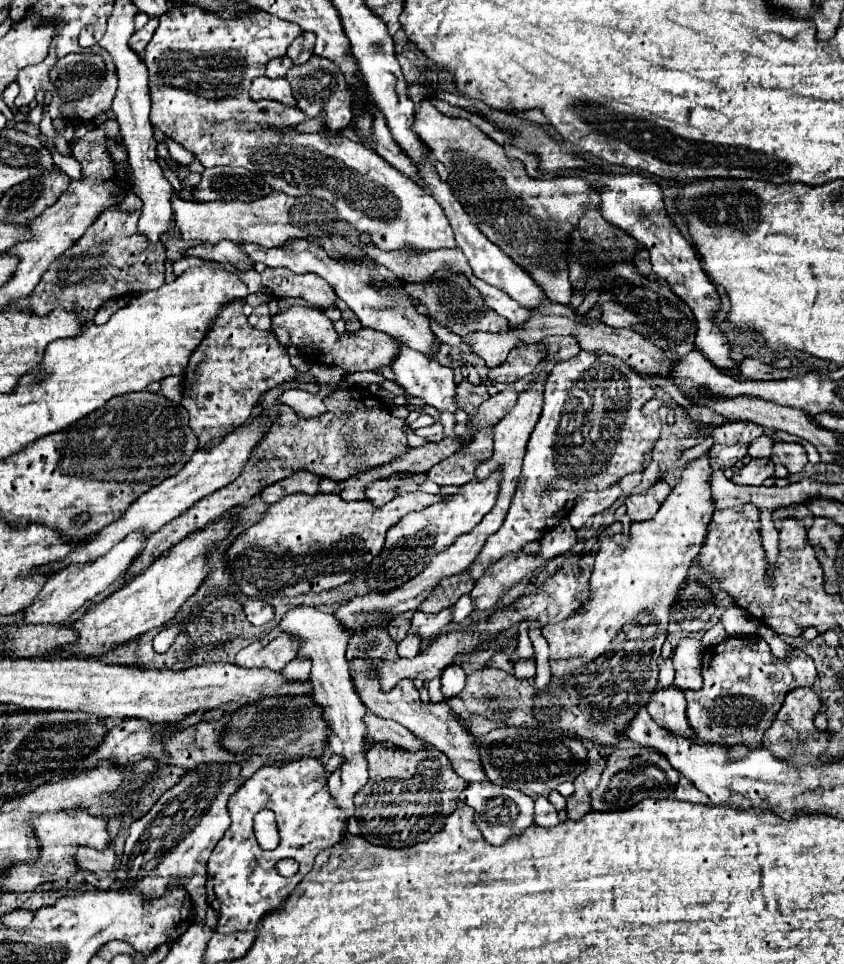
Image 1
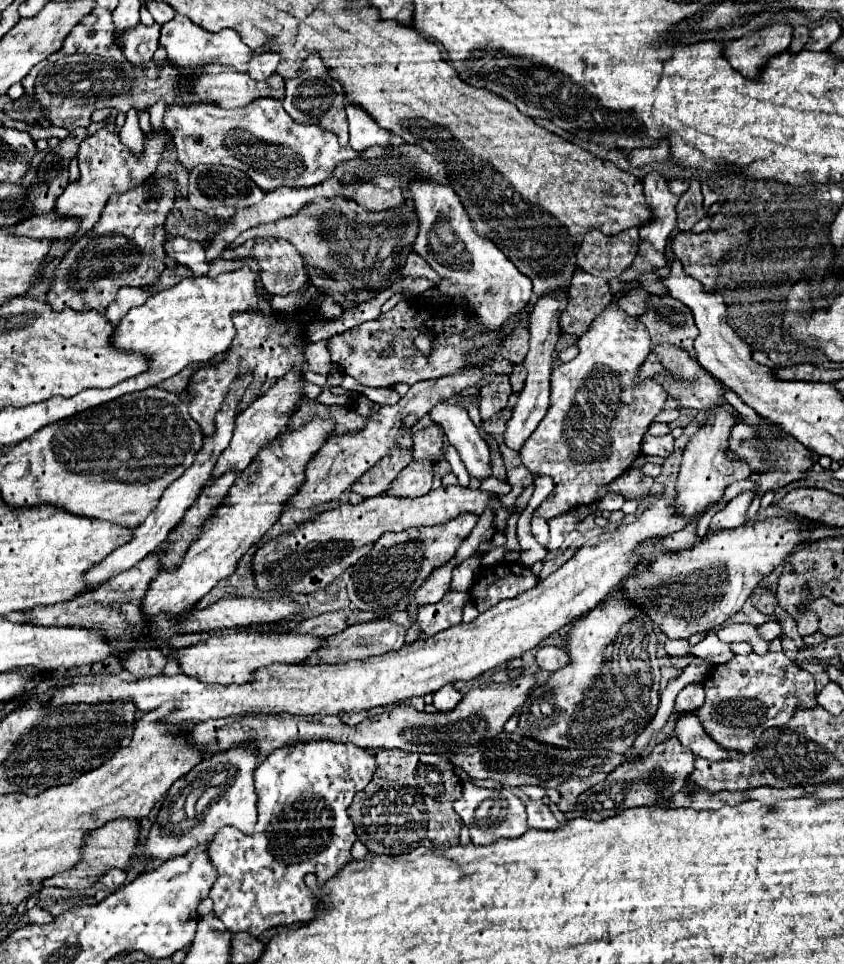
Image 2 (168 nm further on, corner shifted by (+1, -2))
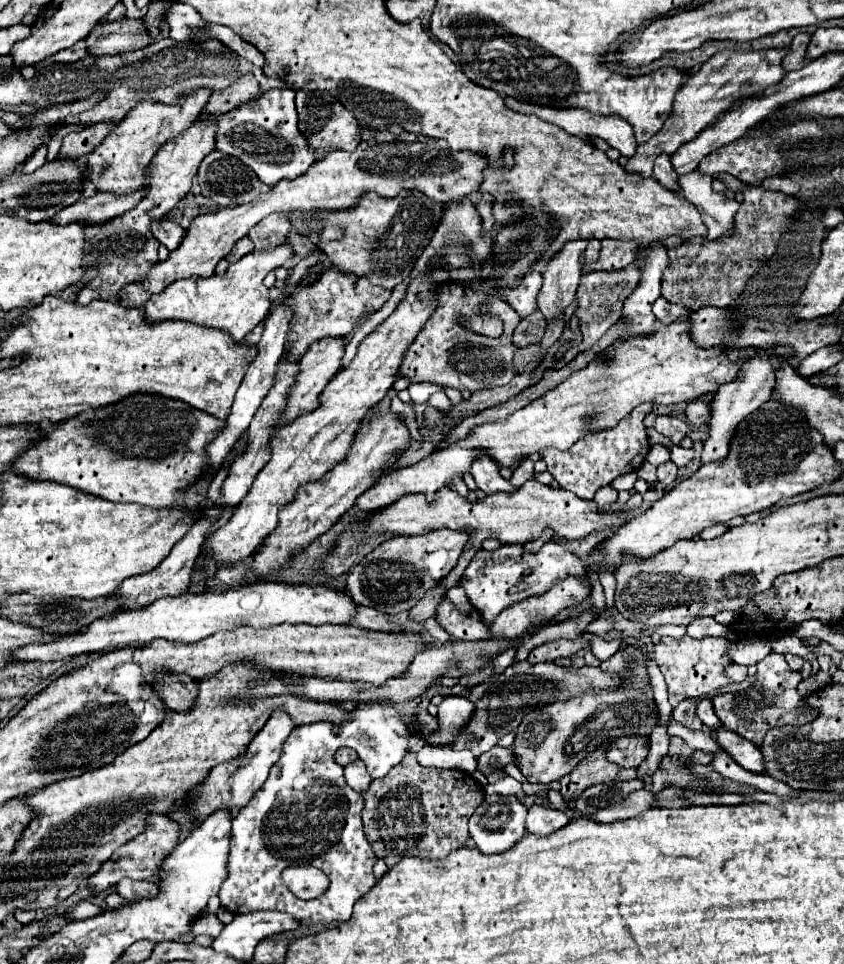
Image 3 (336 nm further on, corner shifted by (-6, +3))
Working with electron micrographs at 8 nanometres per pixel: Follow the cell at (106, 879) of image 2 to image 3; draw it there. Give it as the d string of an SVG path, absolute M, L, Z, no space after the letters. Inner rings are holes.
M124 878L118 886L116 886L116 892L132 902L132 900L142 900L142 898L154 898L154 894L158 894L158 886L152 884L152 882L134 882L130 878Z

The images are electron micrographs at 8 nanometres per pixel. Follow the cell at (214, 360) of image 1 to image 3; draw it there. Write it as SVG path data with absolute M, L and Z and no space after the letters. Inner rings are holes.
M326 268L320 278L308 286L302 286L302 290L294 296L294 326L290 326L290 354L288 360L298 360L310 344L324 336L346 336L354 330L356 322L364 314L372 314L384 306L384 302L390 298L390 290L382 286L372 286L366 276L356 274L344 274L336 268ZM316 294L316 296L314 296ZM314 296L314 298L312 298ZM302 306L308 306L310 310L302 310Z

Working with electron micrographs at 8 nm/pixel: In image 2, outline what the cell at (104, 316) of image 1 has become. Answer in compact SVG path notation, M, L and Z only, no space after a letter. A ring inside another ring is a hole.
M123 287L123 289L119 289L117 299L105 311L107 319L111 319L113 325L119 323L119 319L123 315L127 315L129 309L133 309L135 305L141 305L149 295L151 295L151 291L147 287Z

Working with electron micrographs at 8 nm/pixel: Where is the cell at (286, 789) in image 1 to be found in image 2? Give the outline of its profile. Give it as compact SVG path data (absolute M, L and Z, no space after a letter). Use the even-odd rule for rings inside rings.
M311 741L295 747L283 747L255 769L259 819L253 835L245 835L237 829L223 829L219 835L215 835L207 849L207 855L217 869L217 879L209 891L209 897L215 903L215 915L229 931L247 931L249 935L259 937L269 927L305 923L313 917L313 893L305 887L303 877L307 873L315 873L325 881L351 859L355 827L347 815L347 807L351 805L353 795L371 781L373 773L375 757L371 753L353 747L351 743L345 745L331 741Z

